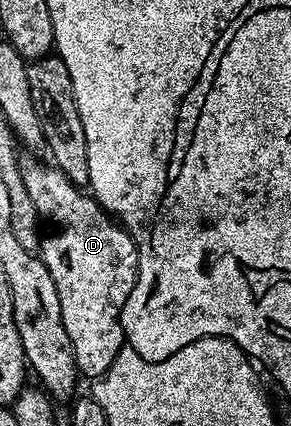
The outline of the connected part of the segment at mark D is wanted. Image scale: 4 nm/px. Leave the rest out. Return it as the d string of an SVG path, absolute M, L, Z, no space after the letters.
M25 155L20 163L23 183L45 228L39 256L55 279L55 291L59 291L59 311L63 311L63 327L67 327L67 339L71 339L77 372L82 378L96 379L115 363L115 355L125 344L121 312L135 287L137 245L82 186L71 183L56 165L44 165L36 159Z

